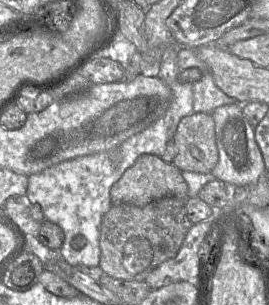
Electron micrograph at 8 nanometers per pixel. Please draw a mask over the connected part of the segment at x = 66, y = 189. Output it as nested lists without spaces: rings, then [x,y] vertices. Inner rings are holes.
[[[177,44],[167,46],[163,51],[163,56],[159,64],[158,77],[170,88],[172,94],[171,103],[165,114],[160,119],[143,131],[126,139],[116,149],[76,157],[28,176],[26,196],[31,202],[36,203],[41,207],[45,219],[59,225],[62,228],[64,232],[64,241],[59,251],[61,256],[72,266],[99,266],[100,225],[102,217],[112,206],[110,199],[110,189],[112,185],[118,181],[123,173],[135,163],[139,156],[143,154],[152,154],[161,157],[166,149],[167,143],[173,140],[180,120],[193,113],[193,83],[180,83],[178,81],[178,74],[181,69],[178,66],[177,54]]]

